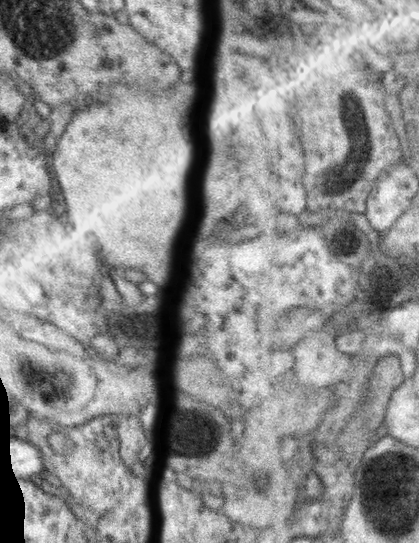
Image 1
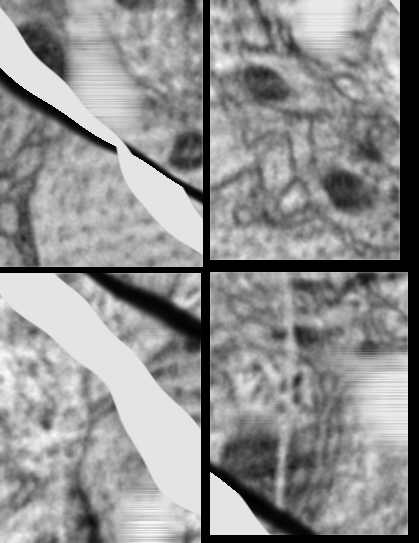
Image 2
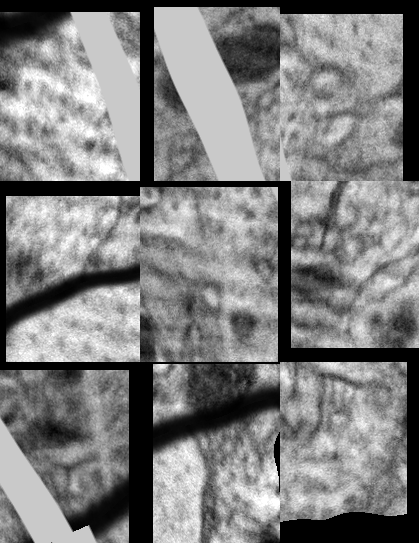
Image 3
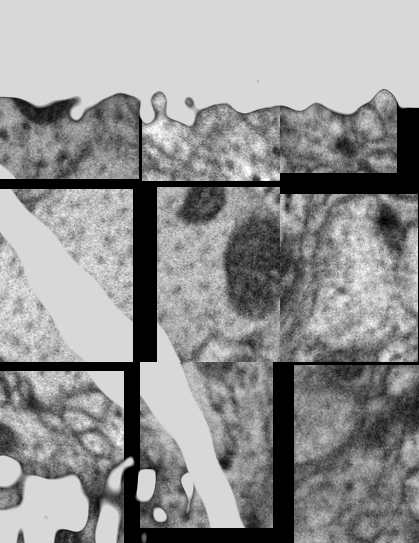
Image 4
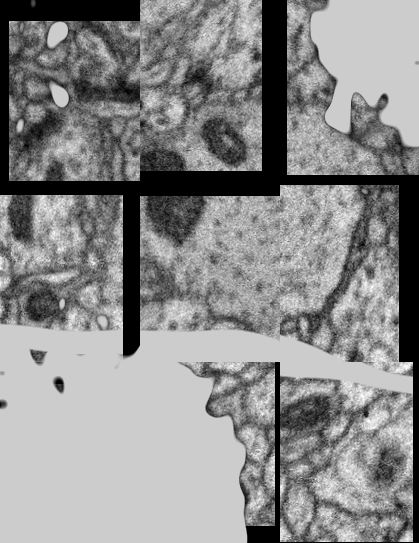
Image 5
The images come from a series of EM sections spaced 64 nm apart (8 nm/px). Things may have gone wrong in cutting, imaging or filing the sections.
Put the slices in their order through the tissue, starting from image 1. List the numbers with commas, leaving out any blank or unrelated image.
1, 3, 5, 2, 4

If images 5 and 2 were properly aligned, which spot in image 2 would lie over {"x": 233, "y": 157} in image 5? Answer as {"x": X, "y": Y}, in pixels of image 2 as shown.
{"x": 180, "y": 166}

